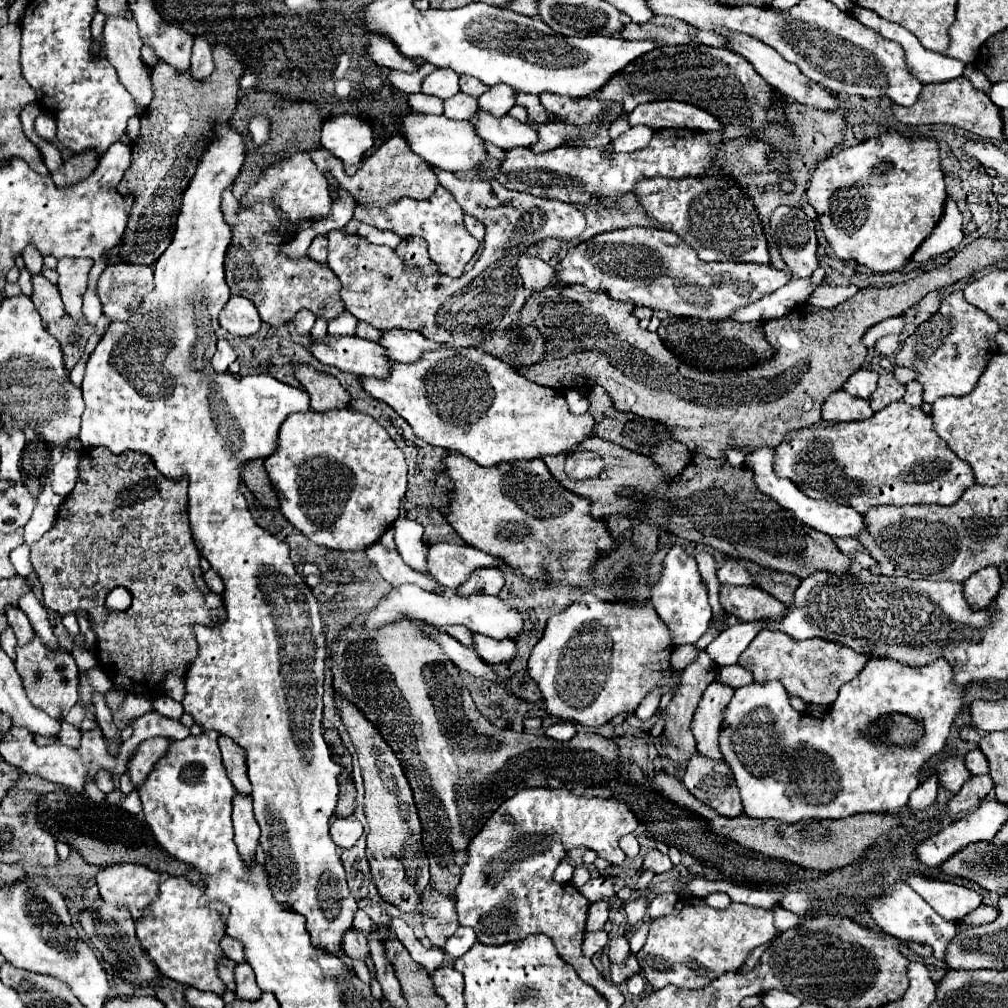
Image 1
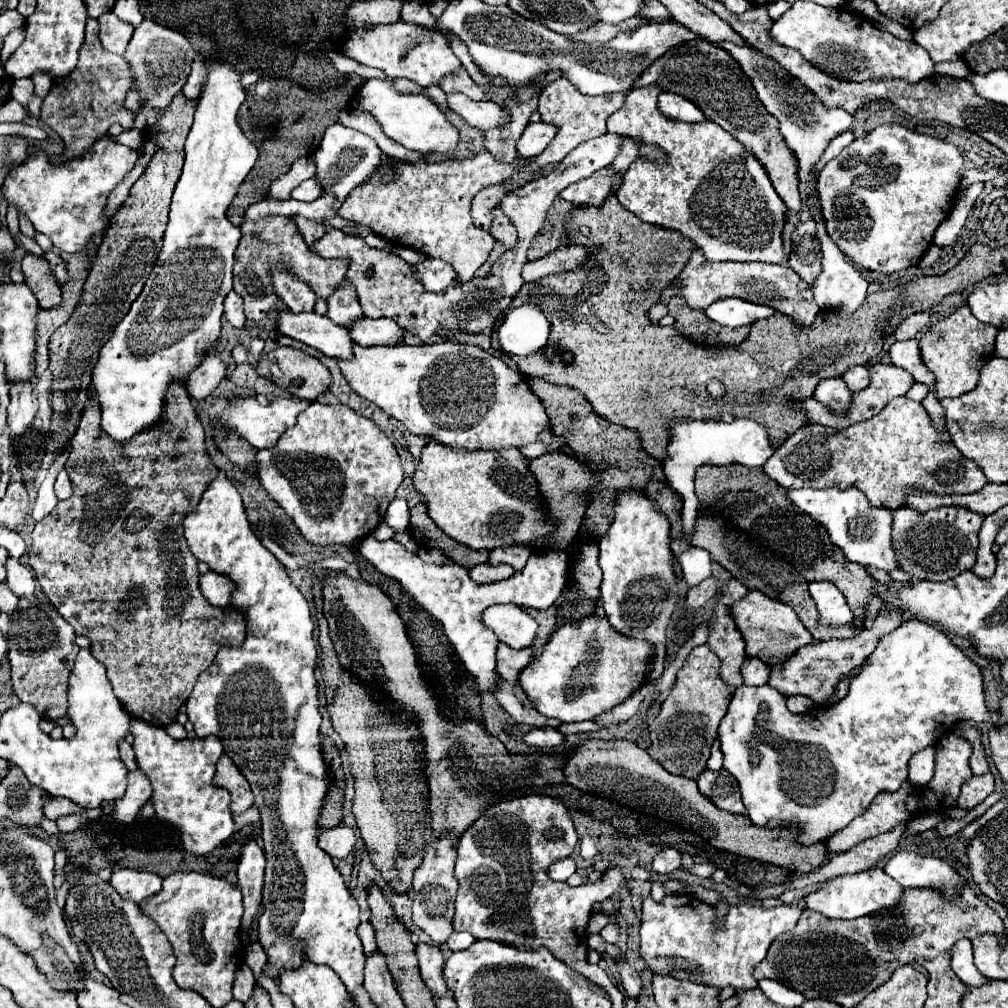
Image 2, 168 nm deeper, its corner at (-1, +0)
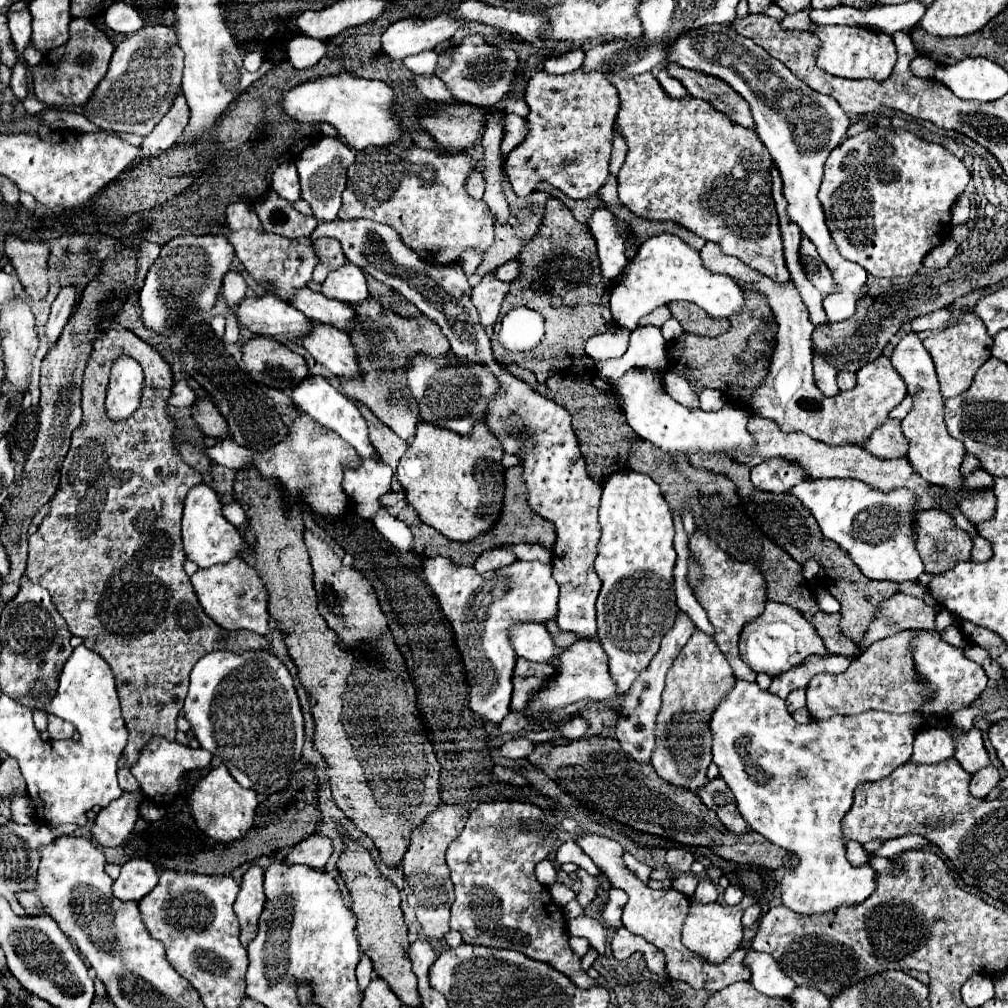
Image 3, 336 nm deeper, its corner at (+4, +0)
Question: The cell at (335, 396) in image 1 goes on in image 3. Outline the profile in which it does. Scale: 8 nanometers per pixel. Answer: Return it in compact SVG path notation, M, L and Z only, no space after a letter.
M251 337L241 345L243 367L259 383L287 391L309 375L305 359L271 337Z

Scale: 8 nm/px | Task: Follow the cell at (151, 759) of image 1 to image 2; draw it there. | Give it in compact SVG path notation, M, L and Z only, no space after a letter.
M142 769L130 771L126 793L120 801L116 801L112 817L120 823L132 823L140 815L140 809L150 799L150 795L152 795L152 785L144 775L144 771Z

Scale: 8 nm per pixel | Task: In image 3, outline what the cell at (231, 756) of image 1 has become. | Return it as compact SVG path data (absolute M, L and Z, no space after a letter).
M219 765L211 769L205 777L201 777L193 785L191 797L189 797L189 813L197 823L199 831L203 831L209 839L217 843L231 843L231 841L243 839L253 825L255 809L257 809L257 793L251 789L243 789L231 777L225 765Z

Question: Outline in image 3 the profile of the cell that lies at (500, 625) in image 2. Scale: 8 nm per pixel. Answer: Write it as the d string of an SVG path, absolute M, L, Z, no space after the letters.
M535 623L515 625L515 629L511 629L511 645L515 645L519 657L533 663L549 663L557 653L553 637L545 625Z

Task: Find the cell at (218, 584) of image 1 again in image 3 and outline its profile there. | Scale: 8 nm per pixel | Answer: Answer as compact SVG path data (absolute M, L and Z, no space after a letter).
M233 559L229 563L223 565L215 565L209 569L199 569L193 577L191 577L193 589L197 599L201 601L205 613L219 623L219 627L235 631L235 629L247 629L259 635L267 635L269 633L269 611L267 611L267 603L269 603L269 593L265 589L263 579L259 577L259 573L247 565L243 559Z

